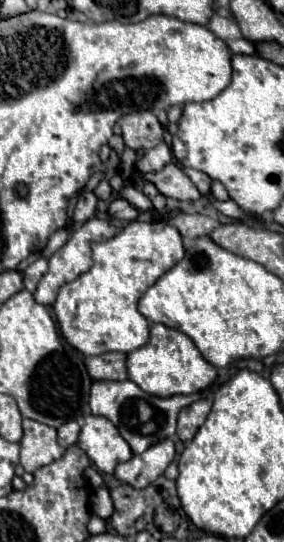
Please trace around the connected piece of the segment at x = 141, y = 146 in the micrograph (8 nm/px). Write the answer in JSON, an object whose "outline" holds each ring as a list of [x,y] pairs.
{"outline":[[[152,110],[130,112],[120,118],[122,138],[132,150],[150,150],[164,140],[164,126]]]}

